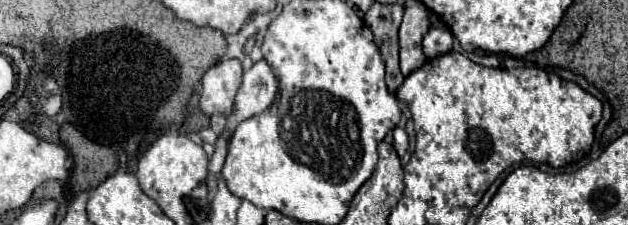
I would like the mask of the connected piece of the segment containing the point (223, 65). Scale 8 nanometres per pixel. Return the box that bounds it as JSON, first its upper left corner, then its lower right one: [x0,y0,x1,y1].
[200,58,242,116]

